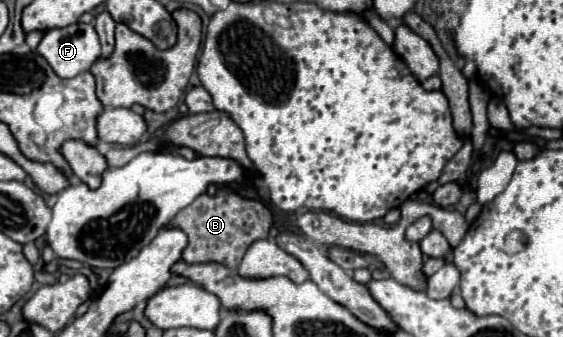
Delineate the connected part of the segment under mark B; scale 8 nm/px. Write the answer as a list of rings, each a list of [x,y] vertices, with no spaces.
[[[221,189],[215,197],[199,195],[187,209],[179,211],[169,227],[179,227],[187,233],[189,245],[183,251],[187,265],[195,263],[221,263],[227,269],[237,269],[245,251],[253,241],[267,239],[273,223],[271,211],[257,199],[245,199],[231,189]]]

